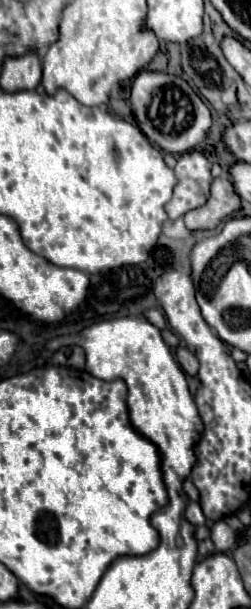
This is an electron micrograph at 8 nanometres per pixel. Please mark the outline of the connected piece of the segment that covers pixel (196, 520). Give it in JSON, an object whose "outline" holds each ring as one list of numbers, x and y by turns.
{"outline":[[189,501,189,503,190,504,187,505,187,509,185,509,185,517,187,517,187,521,195,526,204,525,206,518,200,505,197,502]]}

